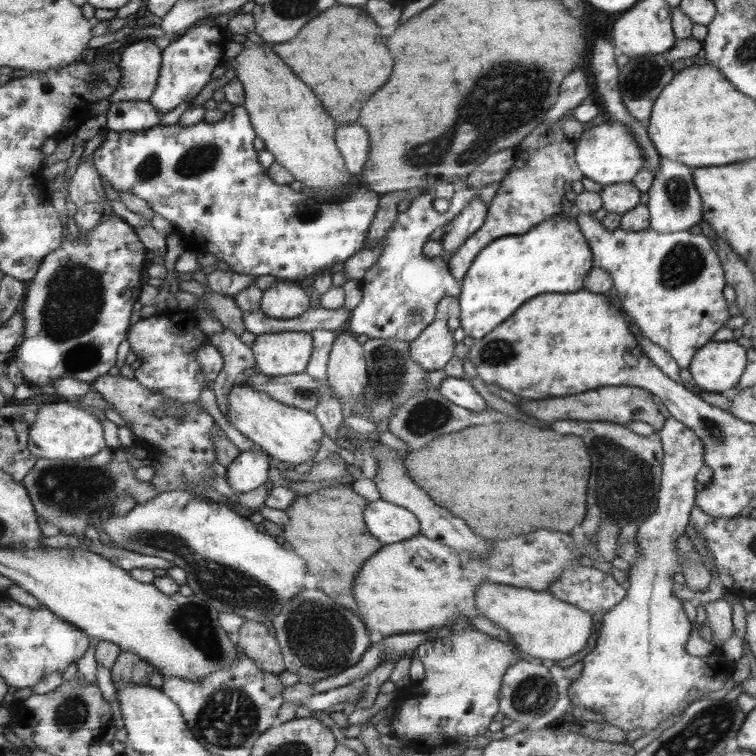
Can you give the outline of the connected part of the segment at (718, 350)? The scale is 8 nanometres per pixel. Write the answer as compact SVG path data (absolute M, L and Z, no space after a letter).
M710 341L689 364L694 385L704 392L729 394L748 366L748 350L736 341Z

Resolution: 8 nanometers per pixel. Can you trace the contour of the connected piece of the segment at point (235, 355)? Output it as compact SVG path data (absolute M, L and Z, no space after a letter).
M224 328L222 332L210 335L210 344L220 350L224 359L222 370L212 383L212 390L216 393L223 416L227 416L228 391L242 378L244 370L253 368L258 371L258 366L252 348L230 329Z

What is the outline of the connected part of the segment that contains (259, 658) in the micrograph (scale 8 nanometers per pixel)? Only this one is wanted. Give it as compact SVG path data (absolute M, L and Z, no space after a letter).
M255 620L244 621L235 641L237 647L257 661L257 664L266 672L275 675L284 672L284 659L280 645L264 623Z

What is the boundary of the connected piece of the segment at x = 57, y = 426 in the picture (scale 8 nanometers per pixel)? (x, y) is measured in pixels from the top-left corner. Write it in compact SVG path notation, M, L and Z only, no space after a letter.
M61 399L59 402L42 404L41 410L37 414L35 422L29 428L29 450L37 459L47 460L85 460L106 449L104 442L104 430L100 420L91 412L74 408L70 402Z

